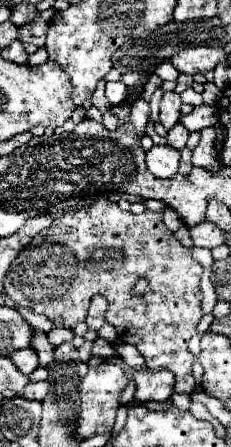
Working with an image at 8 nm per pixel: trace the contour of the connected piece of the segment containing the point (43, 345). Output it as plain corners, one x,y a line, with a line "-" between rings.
36,331
32,347
34,347
36,353
38,353
38,365
40,365
40,367
48,367
48,363
54,359
54,349
56,349
56,347
46,339
46,333
44,333
44,331

